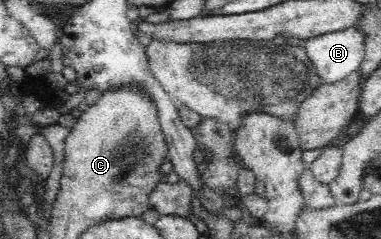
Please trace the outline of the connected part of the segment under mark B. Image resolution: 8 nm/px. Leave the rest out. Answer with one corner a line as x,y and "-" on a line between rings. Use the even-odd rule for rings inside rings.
355,26
344,28
339,32
330,32
321,36
306,39
305,53
309,65
314,67
314,77
319,77
322,84
339,82
352,72
360,70
360,64
365,58
365,45
363,33

